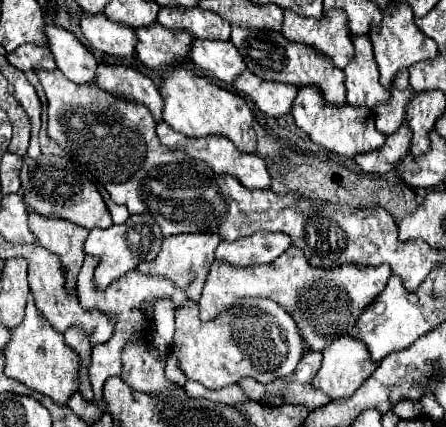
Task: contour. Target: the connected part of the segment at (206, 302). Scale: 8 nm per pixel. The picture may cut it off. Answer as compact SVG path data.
M289 247L277 261L273 261L269 265L251 265L251 267L241 269L241 267L235 267L235 265L225 265L225 261L215 261L211 265L211 271L209 271L209 277L205 281L201 301L199 301L199 307L201 307L199 317L201 317L201 321L209 321L209 319L221 315L229 305L237 303L237 299L243 299L243 297L273 299L277 305L281 305L297 321L299 333L301 333L307 349L309 351L323 351L329 343L347 335L349 329L353 329L353 325L357 323L357 317L385 289L385 283L387 283L389 277L391 277L389 265L381 265L381 267L339 265L339 267L333 267L333 269L317 269L317 267L311 267L309 261L305 261L305 255L297 247Z

